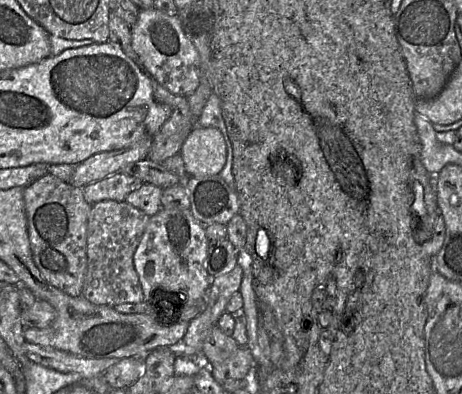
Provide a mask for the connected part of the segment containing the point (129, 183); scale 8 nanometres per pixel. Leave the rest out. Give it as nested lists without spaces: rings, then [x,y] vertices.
[[[118,172],[84,186],[83,195],[91,205],[103,200],[122,202],[129,193],[139,189],[143,184],[135,177]]]

